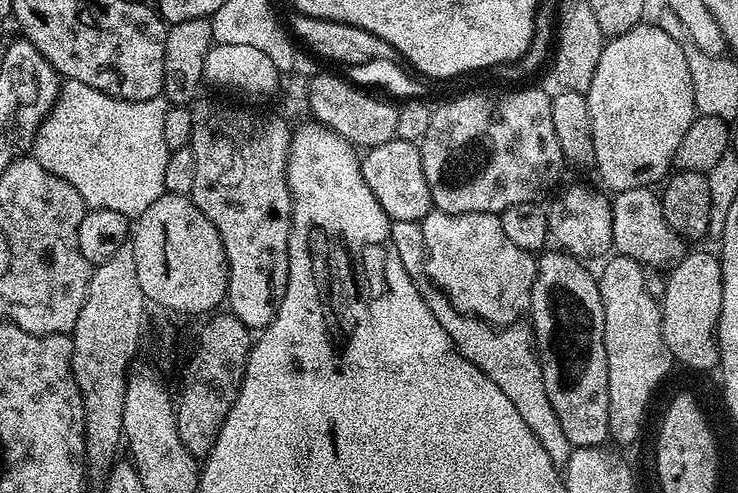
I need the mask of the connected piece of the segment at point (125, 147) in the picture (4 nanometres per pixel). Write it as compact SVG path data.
M64 80L54 106L36 132L31 155L39 164L46 166L50 174L70 182L89 209L118 210L118 214L123 216L138 217L142 210L146 210L146 206L158 202L158 198L165 195L166 162L170 149L166 142L164 123L169 107L163 95L146 102L130 102L102 94L102 90L86 86L86 82Z

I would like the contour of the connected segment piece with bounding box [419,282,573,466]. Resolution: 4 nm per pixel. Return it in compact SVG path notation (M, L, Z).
M421 283L419 290L434 318L438 318L442 330L446 330L446 334L450 334L450 338L456 343L456 349L471 364L478 366L478 370L482 370L482 374L486 374L486 378L490 378L490 382L494 382L494 386L498 386L498 390L502 390L506 398L510 398L510 403L517 408L522 422L530 426L534 438L542 442L542 450L550 454L552 461L558 466L567 464L573 446L562 430L558 414L554 414L554 406L550 406L550 398L546 398L540 358L529 329L525 325L524 329L520 322L495 328L486 321L479 320L477 316L467 316L464 312L459 312L452 305L451 299L431 283Z

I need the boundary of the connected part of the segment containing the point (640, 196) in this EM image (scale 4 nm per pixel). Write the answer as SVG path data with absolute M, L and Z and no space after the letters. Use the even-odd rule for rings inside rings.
M651 187L635 188L625 192L617 192L611 197L613 238L612 248L626 258L634 258L645 269L664 268L671 270L682 262L686 254L685 237L680 236L666 222L664 211L660 205L660 196Z

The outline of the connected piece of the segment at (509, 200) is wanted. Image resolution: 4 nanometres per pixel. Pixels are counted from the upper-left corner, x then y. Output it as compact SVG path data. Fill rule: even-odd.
M520 88L517 92L468 92L457 100L448 100L432 113L430 130L426 130L423 140L419 141L420 157L426 174L426 182L430 186L432 206L435 211L450 214L466 214L467 212L495 212L506 211L510 206L518 206L522 202L535 204L543 201L544 195L556 184L560 171L566 168L566 161L562 154L562 146L558 146L558 134L554 134L554 121L550 114L552 96L544 93L540 88Z

